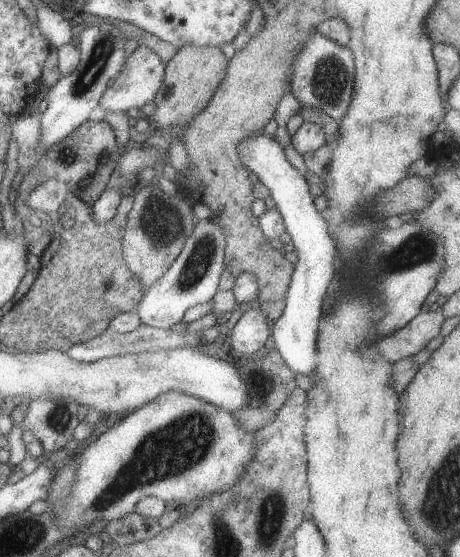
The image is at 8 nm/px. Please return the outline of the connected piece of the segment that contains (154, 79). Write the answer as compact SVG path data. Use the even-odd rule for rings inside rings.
M140 45L131 58L123 64L123 69L115 76L110 86L100 99L101 109L114 112L125 112L130 108L141 109L154 100L165 77L165 65L157 53L146 45Z

